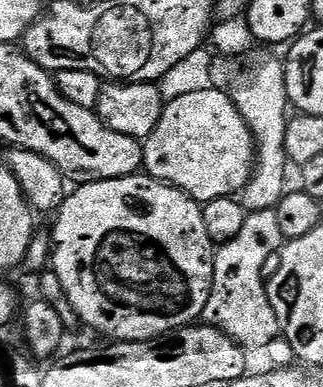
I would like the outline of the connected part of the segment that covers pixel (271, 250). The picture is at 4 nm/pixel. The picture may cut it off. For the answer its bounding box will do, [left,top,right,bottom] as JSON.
[203,210,285,350]

